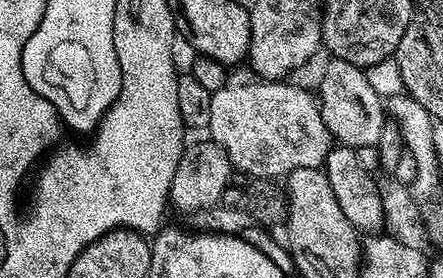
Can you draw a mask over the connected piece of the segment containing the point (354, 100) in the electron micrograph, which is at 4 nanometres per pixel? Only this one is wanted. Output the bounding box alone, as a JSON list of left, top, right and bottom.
[320,58,386,147]

